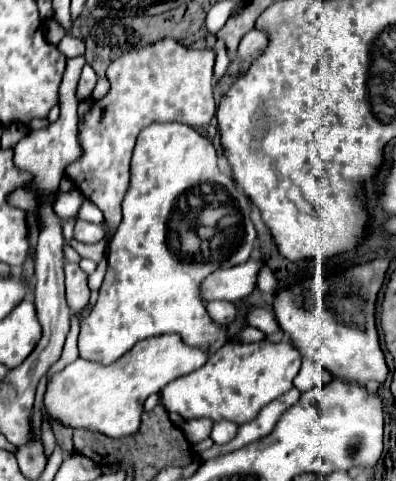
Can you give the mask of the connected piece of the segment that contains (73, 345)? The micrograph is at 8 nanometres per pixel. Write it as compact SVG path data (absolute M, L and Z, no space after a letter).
M84 309L75 313L71 318L70 331L65 340L61 357L47 372L48 382L55 373L61 371L65 366L75 361L79 357L77 342L80 333L80 313L83 310Z

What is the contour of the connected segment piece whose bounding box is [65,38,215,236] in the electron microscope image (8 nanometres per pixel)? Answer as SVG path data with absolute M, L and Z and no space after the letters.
M163 38L145 46L135 46L109 64L107 68L109 92L101 100L95 100L85 118L79 122L79 144L83 148L83 154L79 156L79 160L71 162L65 168L65 176L75 186L89 186L89 189L81 189L81 192L102 211L109 236L115 234L121 222L121 200L129 188L129 162L139 132L153 122L179 122L189 124L191 128L207 126L215 116L215 100L211 88L213 64L215 64L213 50L187 50L185 46L181 46L171 38Z

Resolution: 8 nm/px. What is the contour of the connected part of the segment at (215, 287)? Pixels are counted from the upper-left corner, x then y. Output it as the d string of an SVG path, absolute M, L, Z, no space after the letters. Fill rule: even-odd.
M251 258L245 264L217 270L201 286L201 294L205 302L209 300L237 302L237 300L247 298L257 286L257 276L259 276L261 266L263 262L259 258Z

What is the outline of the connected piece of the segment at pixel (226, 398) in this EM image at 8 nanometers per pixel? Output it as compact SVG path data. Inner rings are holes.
M227 340L215 354L209 356L209 364L171 381L161 392L161 402L167 412L179 412L185 420L211 418L213 422L231 420L237 426L253 420L257 412L293 388L293 378L301 368L301 354L289 342L273 344L263 342L231 342Z

